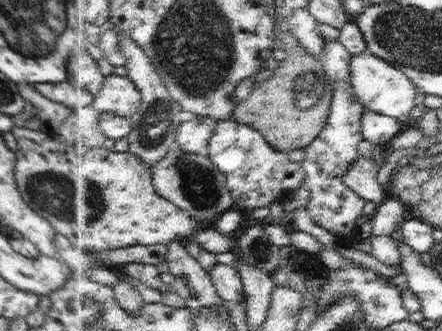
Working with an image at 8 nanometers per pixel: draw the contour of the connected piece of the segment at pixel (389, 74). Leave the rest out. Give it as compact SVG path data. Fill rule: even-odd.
M372 51L353 56L352 74L358 96L368 109L404 119L418 106L416 100L418 100L420 88L417 84L402 69L398 69L388 60L376 56Z

